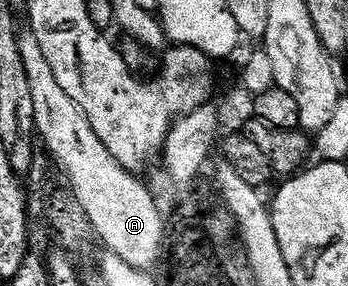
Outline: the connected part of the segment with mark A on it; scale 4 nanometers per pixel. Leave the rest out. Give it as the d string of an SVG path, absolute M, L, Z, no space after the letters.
M22 34L18 47L30 85L36 134L42 144L45 142L50 157L62 171L58 172L75 197L79 197L79 205L83 205L83 213L87 213L91 221L94 236L105 242L104 250L108 254L121 258L127 265L152 268L152 263L163 255L166 220L150 191L150 184L140 183L134 172L125 171L115 157L107 153L107 147L95 137L95 129L91 129L91 121L87 121L83 109L79 109L79 105L63 93L59 81L55 81L55 73L51 73L51 65L47 65L47 57L43 57L43 49L39 49L34 35Z

